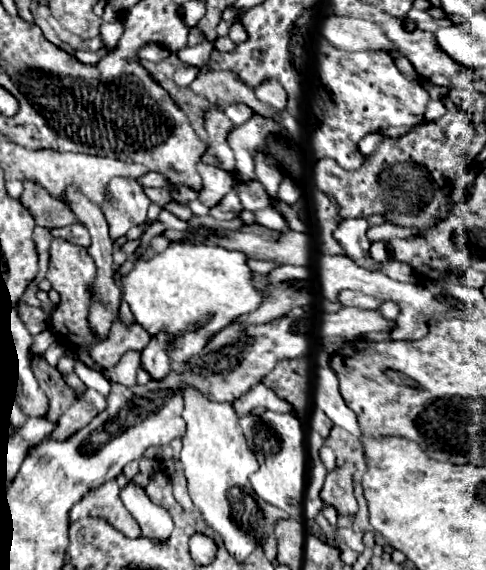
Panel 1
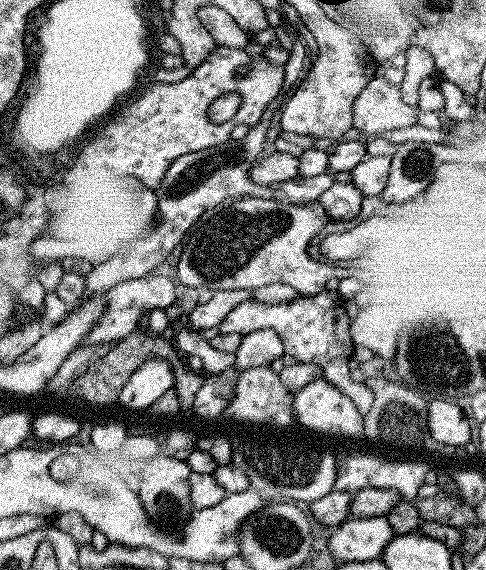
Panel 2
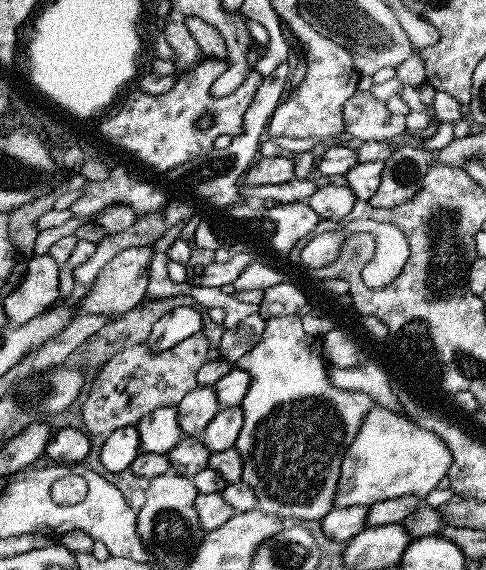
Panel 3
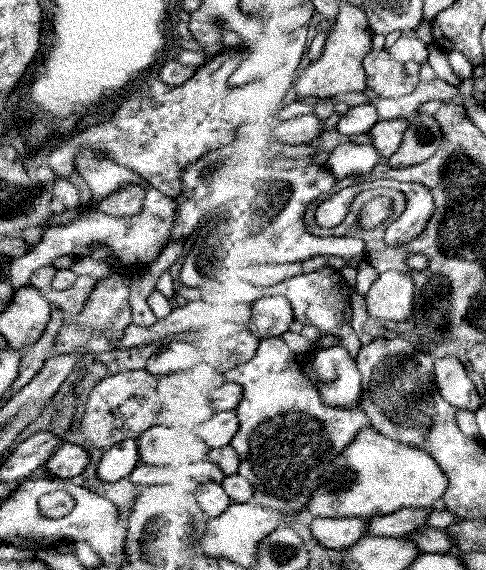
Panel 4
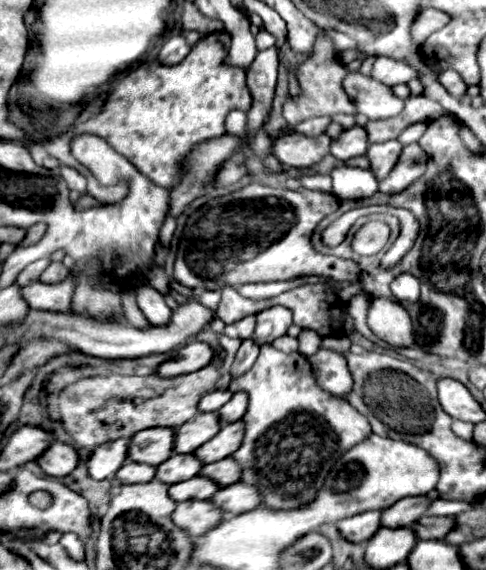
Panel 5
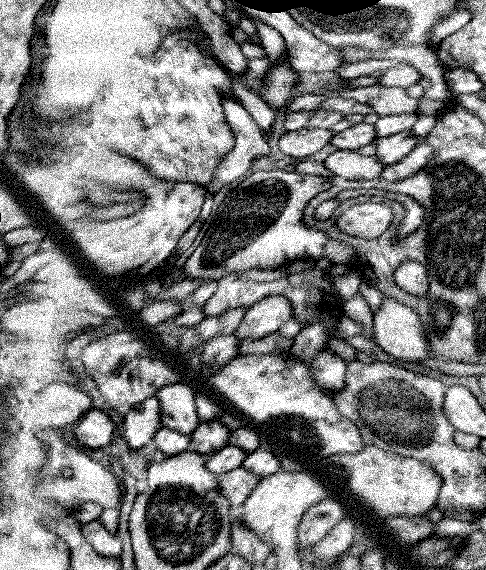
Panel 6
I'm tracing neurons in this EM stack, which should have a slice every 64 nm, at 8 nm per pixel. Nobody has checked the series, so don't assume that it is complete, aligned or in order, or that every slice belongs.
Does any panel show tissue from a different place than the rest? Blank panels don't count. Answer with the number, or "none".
1

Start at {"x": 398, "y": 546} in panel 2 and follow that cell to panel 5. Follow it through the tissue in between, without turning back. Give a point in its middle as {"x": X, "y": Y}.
{"x": 435, "y": 564}

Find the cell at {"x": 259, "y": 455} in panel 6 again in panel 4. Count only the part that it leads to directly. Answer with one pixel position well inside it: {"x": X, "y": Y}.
{"x": 237, "y": 487}

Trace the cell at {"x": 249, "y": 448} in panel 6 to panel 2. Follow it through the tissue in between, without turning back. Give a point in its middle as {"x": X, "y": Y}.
{"x": 220, "y": 446}

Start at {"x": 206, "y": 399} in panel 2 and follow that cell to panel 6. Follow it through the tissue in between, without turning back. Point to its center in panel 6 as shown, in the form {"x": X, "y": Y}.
{"x": 221, "y": 351}

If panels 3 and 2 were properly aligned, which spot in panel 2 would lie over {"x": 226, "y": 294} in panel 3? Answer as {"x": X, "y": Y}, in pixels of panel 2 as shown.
{"x": 205, "y": 340}

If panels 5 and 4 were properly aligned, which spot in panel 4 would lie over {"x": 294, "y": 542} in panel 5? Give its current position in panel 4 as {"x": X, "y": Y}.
{"x": 276, "y": 536}

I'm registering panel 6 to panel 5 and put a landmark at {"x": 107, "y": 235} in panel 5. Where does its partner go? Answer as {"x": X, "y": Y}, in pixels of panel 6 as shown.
{"x": 110, "y": 245}

